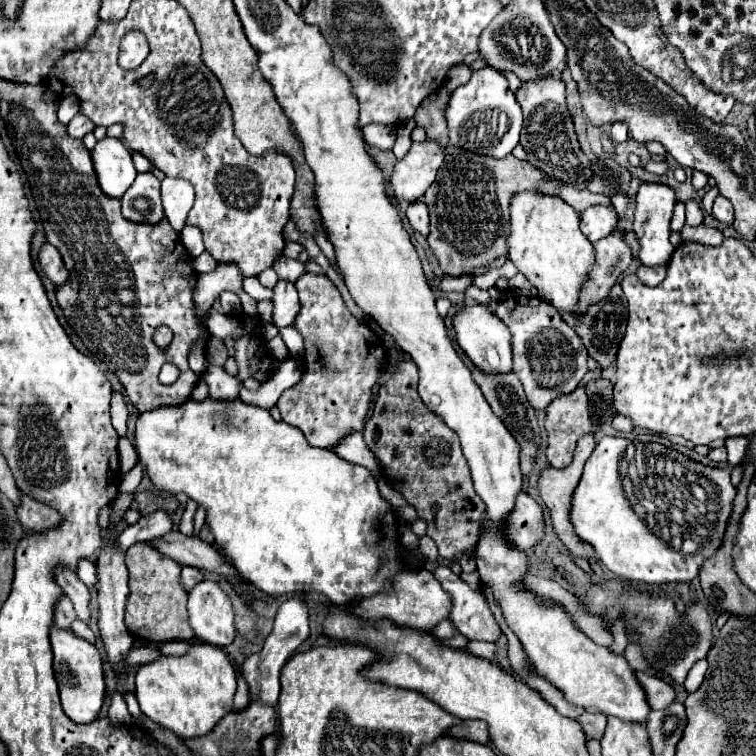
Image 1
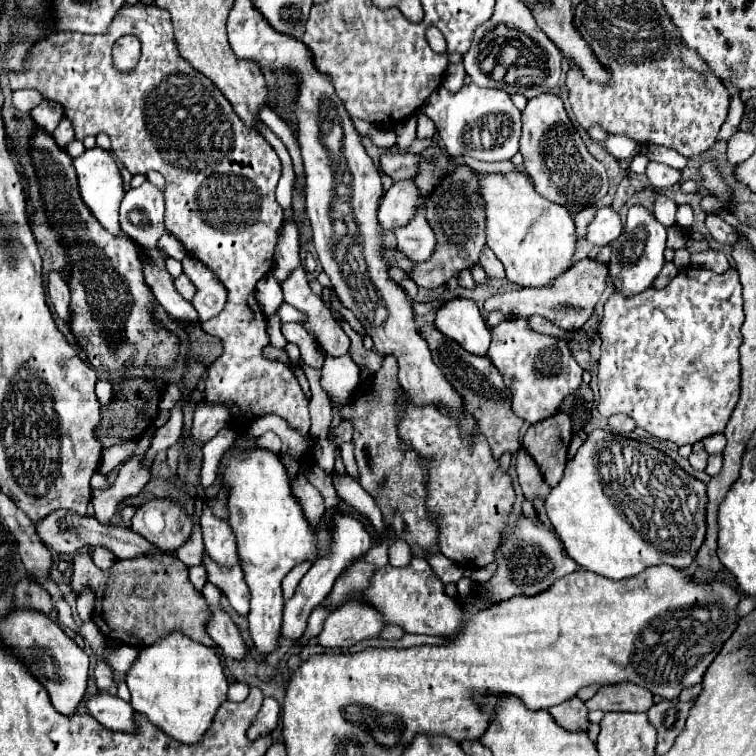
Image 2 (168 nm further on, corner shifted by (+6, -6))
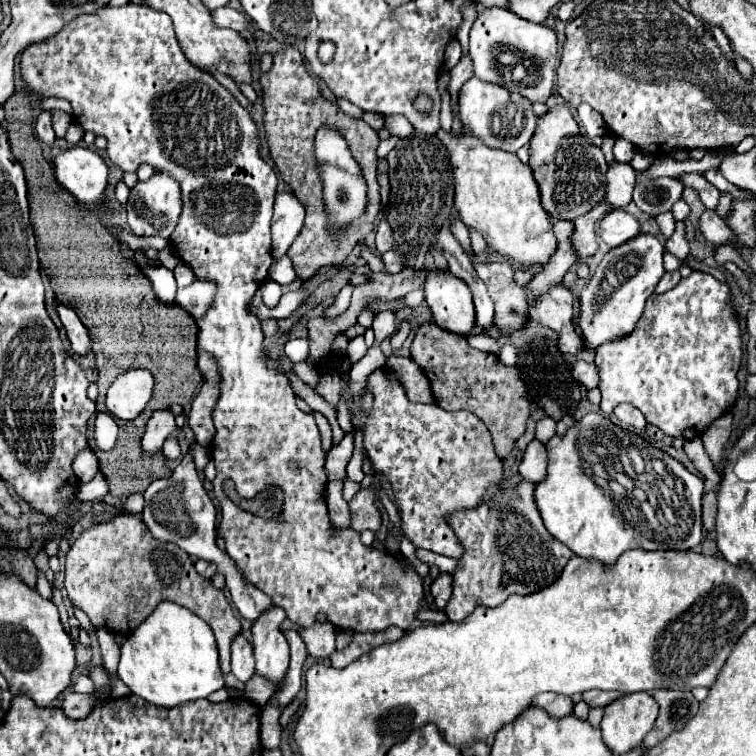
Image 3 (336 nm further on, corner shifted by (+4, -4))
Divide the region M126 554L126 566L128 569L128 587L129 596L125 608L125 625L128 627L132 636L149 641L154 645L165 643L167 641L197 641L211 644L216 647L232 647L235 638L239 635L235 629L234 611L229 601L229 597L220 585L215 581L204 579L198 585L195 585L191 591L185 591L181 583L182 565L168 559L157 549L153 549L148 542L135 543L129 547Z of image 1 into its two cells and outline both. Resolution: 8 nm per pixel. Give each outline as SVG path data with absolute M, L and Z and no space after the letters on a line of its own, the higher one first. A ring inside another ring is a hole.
M148 542L135 543L126 554L129 596L125 608L125 625L132 636L154 645L167 641L195 641L188 621L188 591L181 583L182 565L168 559Z
M204 579L198 585L195 585L191 591L188 591L188 621L192 627L197 641L211 644L216 647L232 647L235 638L238 640L239 635L235 629L234 611L229 601L229 597L220 585L215 581Z

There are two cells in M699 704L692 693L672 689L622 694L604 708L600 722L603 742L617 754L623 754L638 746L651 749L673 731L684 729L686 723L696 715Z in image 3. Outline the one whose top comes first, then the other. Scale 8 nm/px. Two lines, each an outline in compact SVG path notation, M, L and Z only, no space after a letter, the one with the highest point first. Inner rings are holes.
M658 689L652 692L659 705L659 712L653 728L643 740L648 749L655 747L673 731L684 729L689 720L696 715L700 702L690 692L672 689Z
M639 691L622 694L611 701L605 708L600 722L600 731L603 742L614 753L623 754L638 746L643 746L643 740L653 728L659 712L659 705L652 692Z

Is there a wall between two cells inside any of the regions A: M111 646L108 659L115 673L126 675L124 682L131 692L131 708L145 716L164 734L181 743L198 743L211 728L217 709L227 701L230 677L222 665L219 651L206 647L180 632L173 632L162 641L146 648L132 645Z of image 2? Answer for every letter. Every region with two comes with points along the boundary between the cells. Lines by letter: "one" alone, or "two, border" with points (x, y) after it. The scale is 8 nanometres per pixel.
A: two, border (140, 649), (137, 658), (126, 674)

